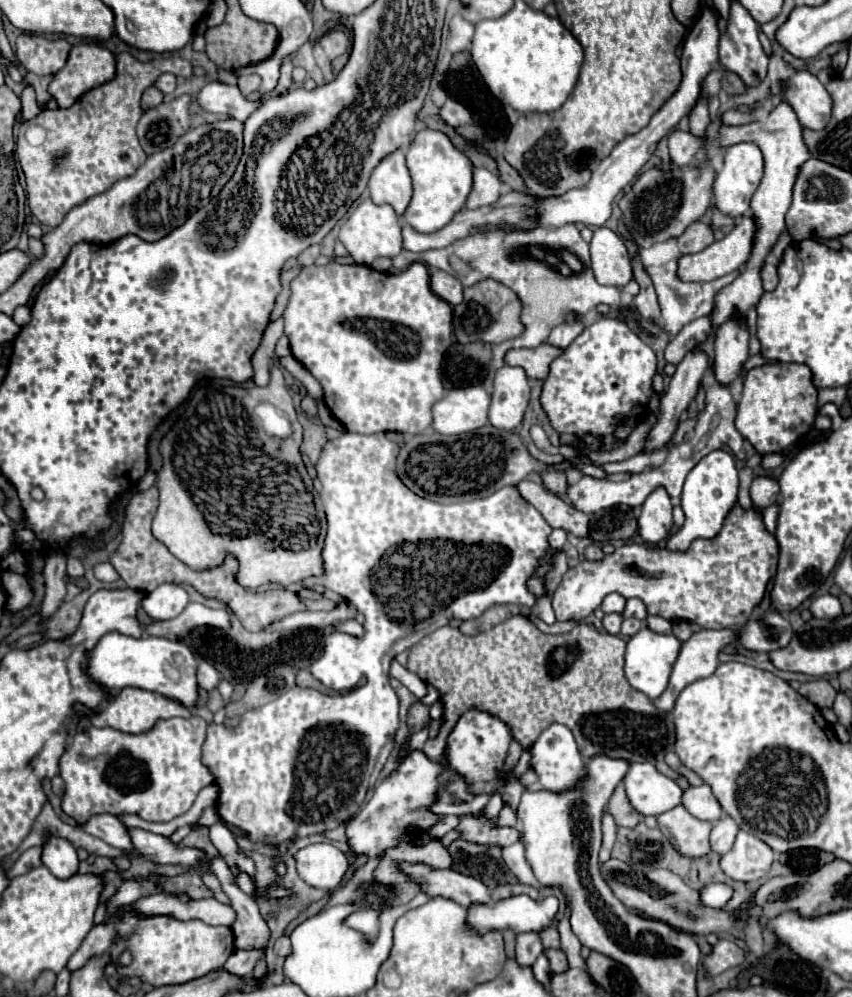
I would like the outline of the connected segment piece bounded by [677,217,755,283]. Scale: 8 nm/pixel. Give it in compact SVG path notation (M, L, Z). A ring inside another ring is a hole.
M743 217L735 229L725 235L721 241L715 241L713 245L709 245L707 249L693 253L693 255L681 255L679 257L679 279L683 279L685 283L703 283L703 281L713 281L719 279L731 271L737 271L745 265L749 253L751 253L751 245L753 245L753 235L755 235L755 225L751 217Z

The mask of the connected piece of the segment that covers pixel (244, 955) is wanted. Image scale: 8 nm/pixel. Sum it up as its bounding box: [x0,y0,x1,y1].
[223,949,265,977]

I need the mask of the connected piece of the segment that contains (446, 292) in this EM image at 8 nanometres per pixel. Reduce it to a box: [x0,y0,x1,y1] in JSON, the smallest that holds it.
[431,271,463,305]

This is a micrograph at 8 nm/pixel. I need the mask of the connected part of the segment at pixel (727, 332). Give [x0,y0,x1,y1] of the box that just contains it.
[713,321,749,387]

